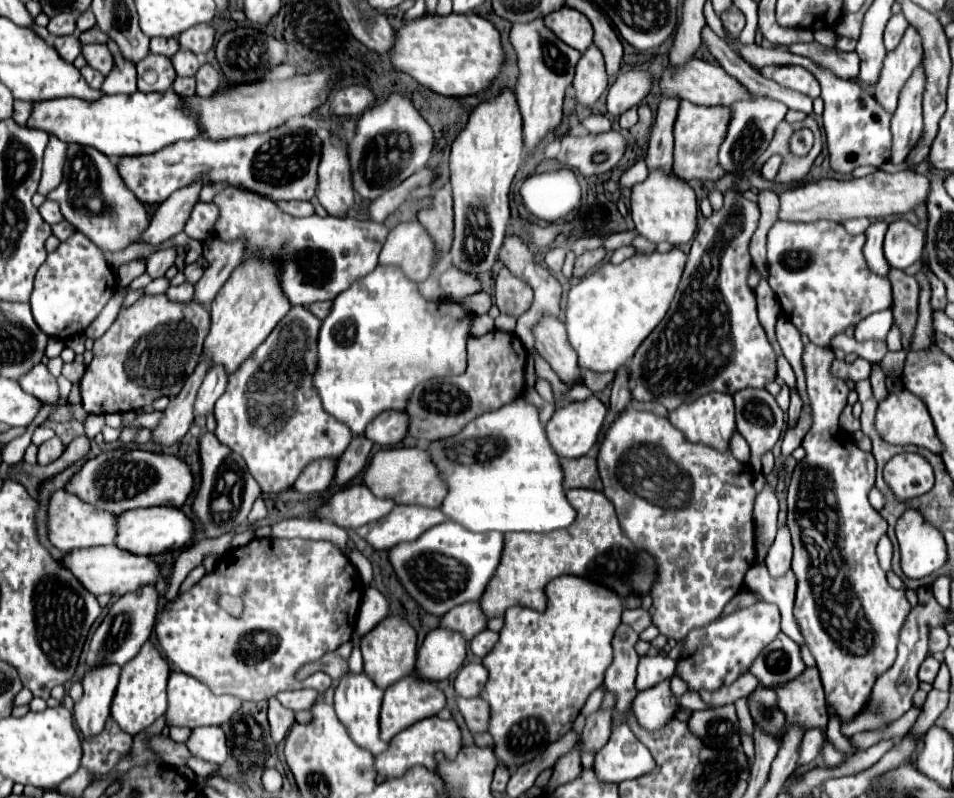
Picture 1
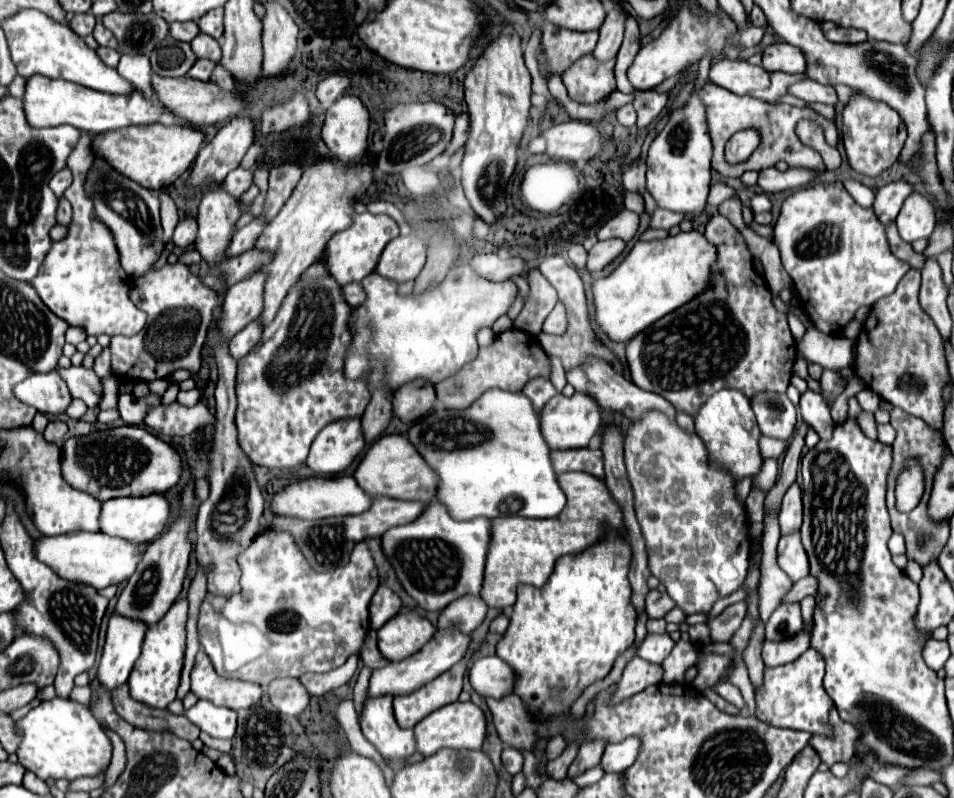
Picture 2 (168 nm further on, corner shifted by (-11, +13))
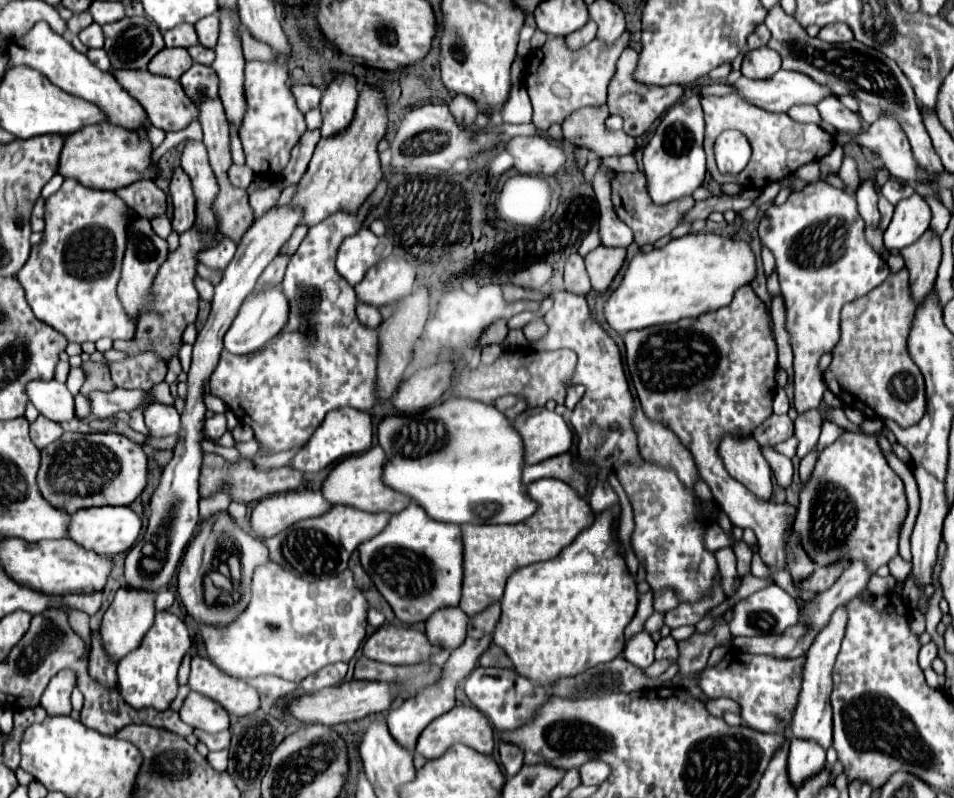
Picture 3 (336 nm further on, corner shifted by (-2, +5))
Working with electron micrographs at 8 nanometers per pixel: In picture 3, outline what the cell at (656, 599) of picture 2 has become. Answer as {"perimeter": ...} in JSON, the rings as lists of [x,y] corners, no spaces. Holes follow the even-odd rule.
{"perimeter":[[[654,592],[654,610],[656,612],[668,612],[672,608],[676,608],[680,602],[676,600],[676,596],[672,596],[672,592]]]}

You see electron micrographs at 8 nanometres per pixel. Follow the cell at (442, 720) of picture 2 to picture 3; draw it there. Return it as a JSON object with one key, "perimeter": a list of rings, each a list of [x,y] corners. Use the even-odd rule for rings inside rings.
{"perimeter":[[[454,706],[450,712],[438,716],[436,720],[432,720],[424,730],[422,734],[418,736],[418,742],[416,742],[416,748],[414,752],[424,756],[426,760],[432,760],[432,758],[440,758],[446,748],[450,748],[452,744],[466,744],[470,748],[474,748],[476,752],[480,754],[492,754],[494,750],[494,734],[492,734],[492,726],[490,722],[484,718],[482,712],[478,712],[476,708],[472,706]]]}

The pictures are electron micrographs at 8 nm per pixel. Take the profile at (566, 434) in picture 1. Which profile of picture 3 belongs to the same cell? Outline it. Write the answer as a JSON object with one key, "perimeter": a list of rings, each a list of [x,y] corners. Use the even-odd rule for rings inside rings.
{"perimeter":[[[528,408],[528,412],[522,412],[514,424],[524,440],[528,464],[538,464],[548,456],[570,452],[574,444],[574,434],[568,422],[548,408]]]}

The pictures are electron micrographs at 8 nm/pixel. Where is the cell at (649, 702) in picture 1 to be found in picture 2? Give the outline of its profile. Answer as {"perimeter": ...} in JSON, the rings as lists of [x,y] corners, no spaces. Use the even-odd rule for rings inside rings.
{"perimeter":[[[679,640],[671,654],[663,660],[663,670],[665,670],[665,684],[681,684],[683,674],[689,666],[693,666],[697,660],[697,646],[693,642],[683,642]]]}

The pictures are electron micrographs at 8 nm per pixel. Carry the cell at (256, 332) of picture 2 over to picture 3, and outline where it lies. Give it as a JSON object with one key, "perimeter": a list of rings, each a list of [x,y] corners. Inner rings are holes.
{"perimeter":[[[268,288],[268,292],[260,292],[260,296],[248,296],[230,330],[224,336],[224,348],[232,354],[250,354],[262,348],[272,336],[276,336],[280,328],[286,324],[286,320],[288,320],[288,302],[284,300],[280,288]]]}

